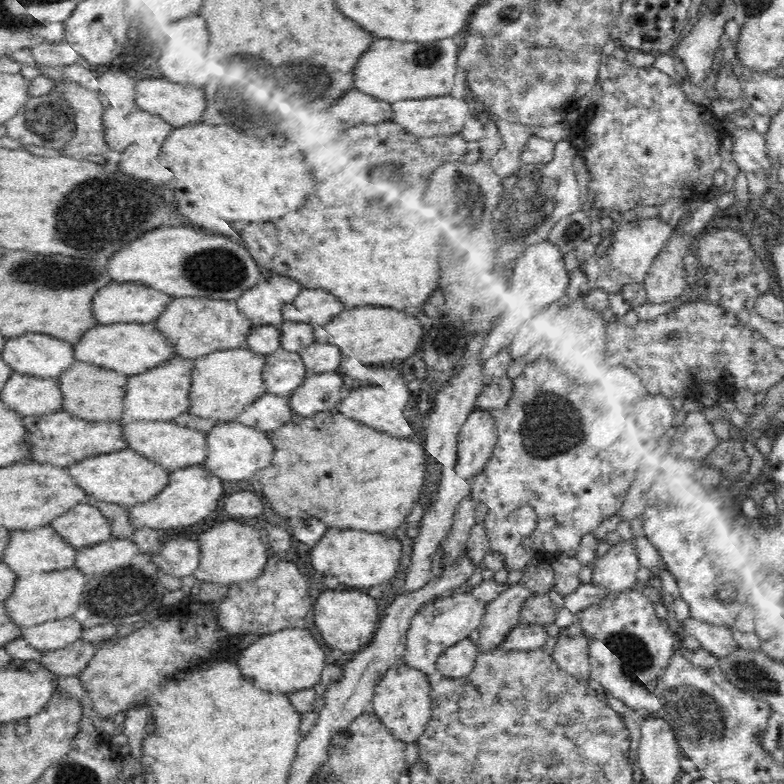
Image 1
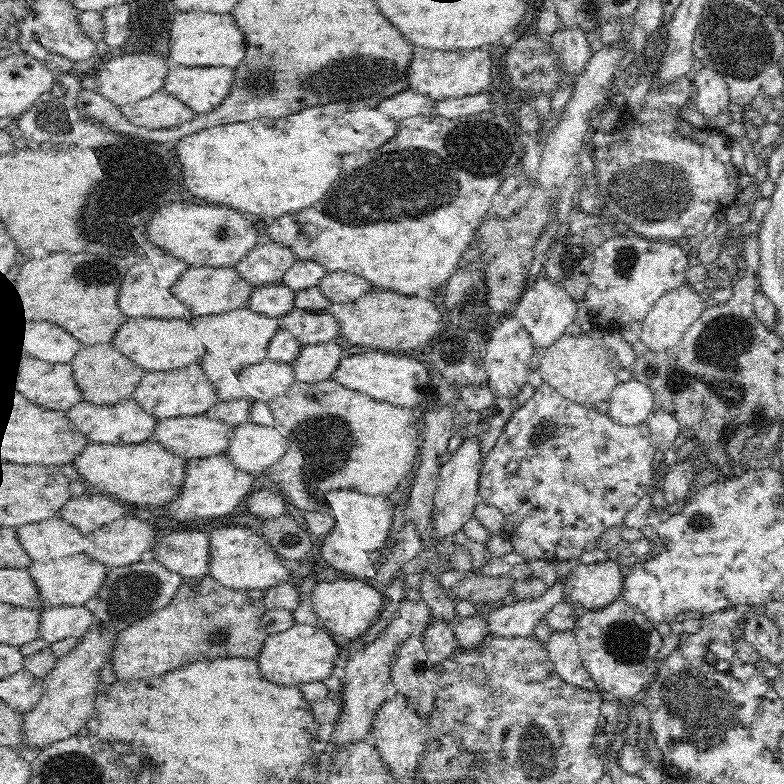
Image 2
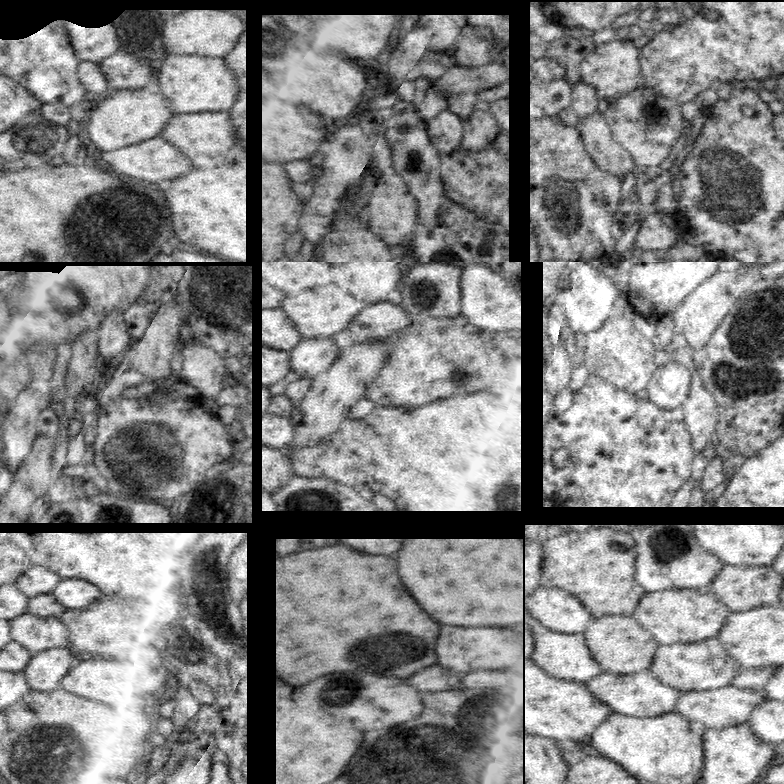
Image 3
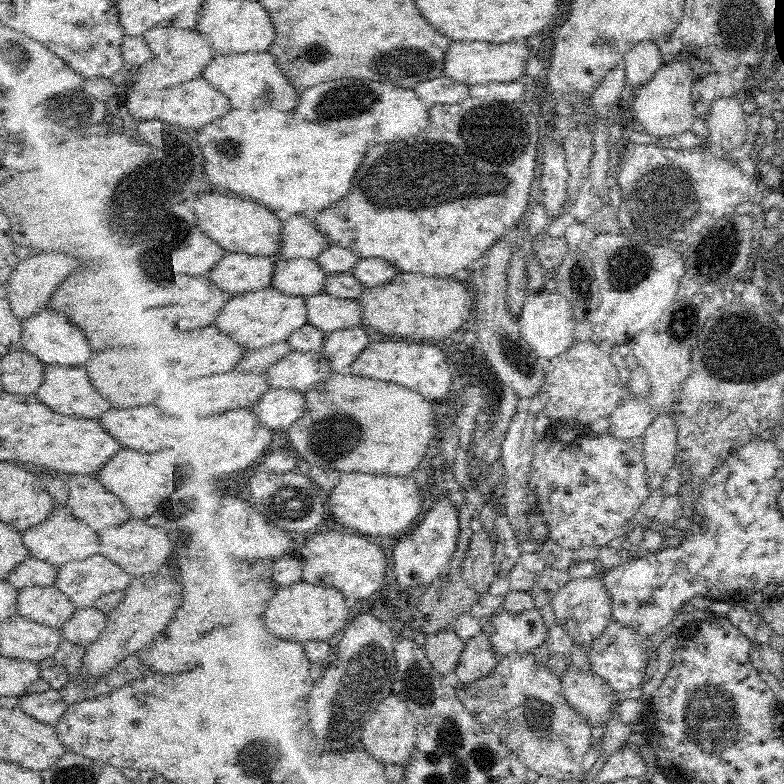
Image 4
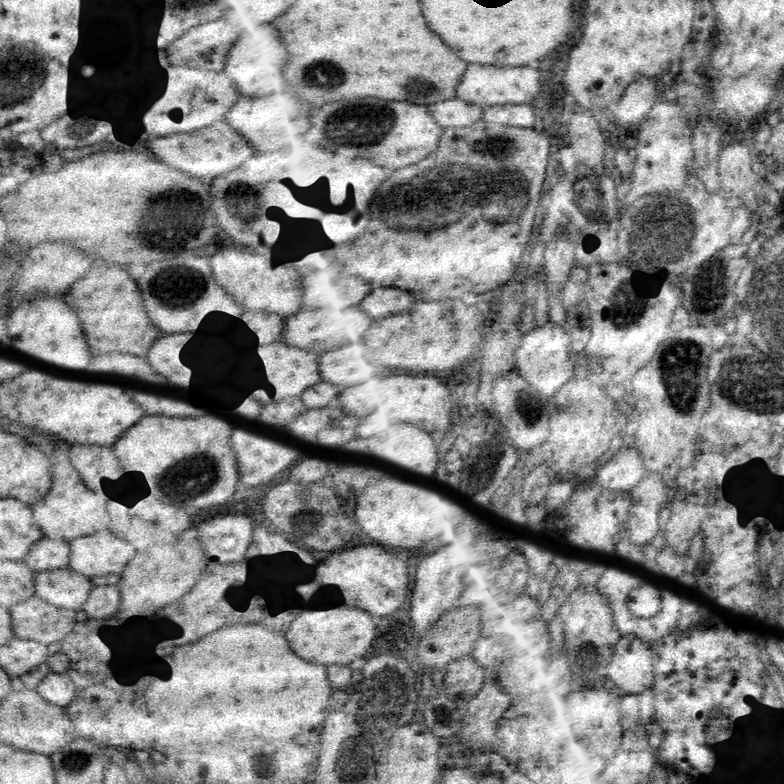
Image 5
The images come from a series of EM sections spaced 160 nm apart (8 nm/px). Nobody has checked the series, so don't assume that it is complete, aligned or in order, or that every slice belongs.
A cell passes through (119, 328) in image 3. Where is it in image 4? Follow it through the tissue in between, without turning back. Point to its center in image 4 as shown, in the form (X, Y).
(641, 64)

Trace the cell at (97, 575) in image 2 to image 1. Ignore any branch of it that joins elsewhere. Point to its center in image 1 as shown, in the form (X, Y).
(43, 597)

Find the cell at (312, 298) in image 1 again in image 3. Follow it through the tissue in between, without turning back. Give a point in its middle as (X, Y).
(75, 594)

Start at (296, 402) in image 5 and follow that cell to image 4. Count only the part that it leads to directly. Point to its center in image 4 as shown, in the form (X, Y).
(260, 360)

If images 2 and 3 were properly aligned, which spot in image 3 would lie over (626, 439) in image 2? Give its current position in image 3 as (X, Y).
(666, 412)

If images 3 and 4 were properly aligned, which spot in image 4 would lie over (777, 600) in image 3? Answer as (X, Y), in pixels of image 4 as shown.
(260, 289)

